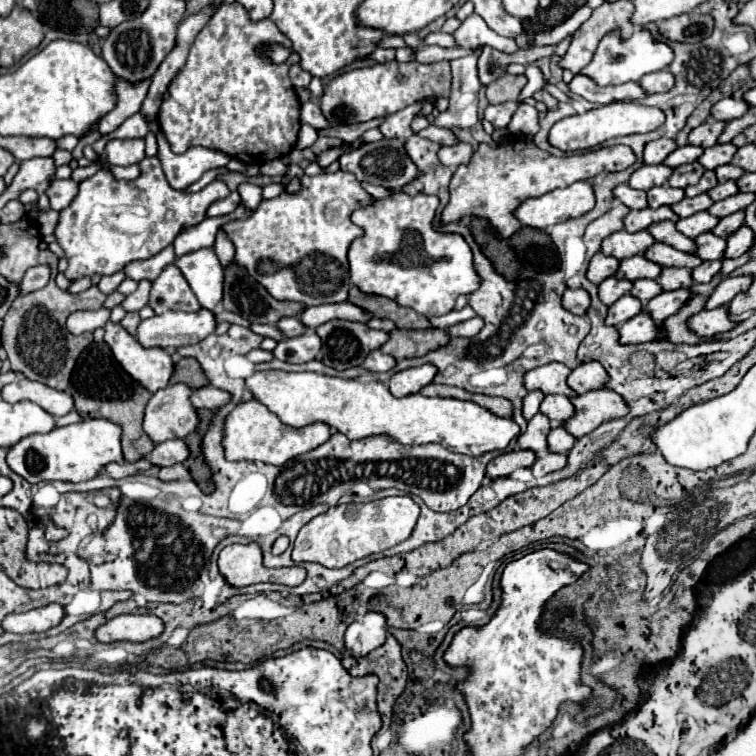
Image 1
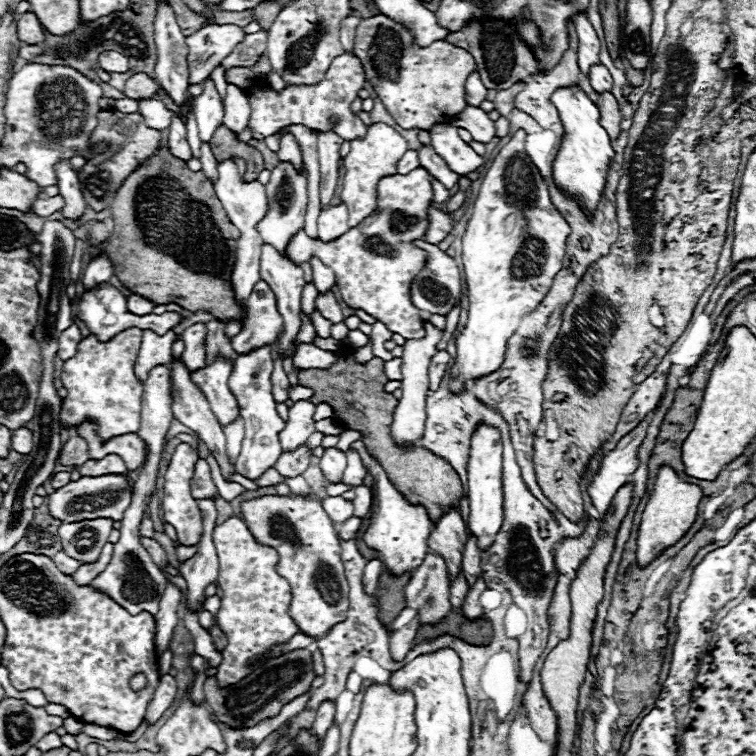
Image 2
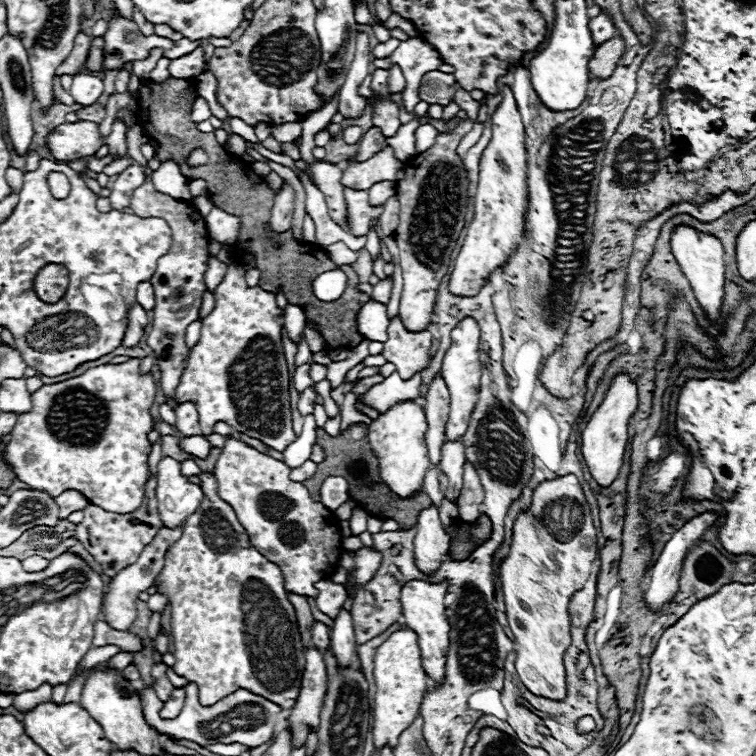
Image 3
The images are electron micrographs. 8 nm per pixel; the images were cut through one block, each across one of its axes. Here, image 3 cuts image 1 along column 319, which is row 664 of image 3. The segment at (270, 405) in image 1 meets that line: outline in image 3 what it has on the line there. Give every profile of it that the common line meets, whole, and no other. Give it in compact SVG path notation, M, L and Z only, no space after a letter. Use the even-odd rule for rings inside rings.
M398 630L394 632L374 654L374 685L371 695L374 695L373 704L370 707L371 727L374 748L380 750L384 744L390 748L396 748L400 734L412 724L412 720L418 716L422 698L426 694L426 674L420 660L420 648L418 648L418 636L412 630Z

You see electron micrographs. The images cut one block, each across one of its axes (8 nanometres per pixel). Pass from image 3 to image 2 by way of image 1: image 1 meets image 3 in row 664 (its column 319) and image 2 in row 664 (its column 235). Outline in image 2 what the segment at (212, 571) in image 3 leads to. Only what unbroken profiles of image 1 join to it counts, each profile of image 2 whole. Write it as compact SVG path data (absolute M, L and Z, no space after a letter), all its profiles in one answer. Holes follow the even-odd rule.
M236 516L228 518L226 522L222 522L214 528L214 544L216 544L216 552L218 552L218 562L220 562L220 572L218 572L216 582L222 588L222 606L218 610L218 624L228 636L228 644L222 650L222 664L218 666L216 680L222 688L226 688L230 684L240 682L248 672L252 672L252 668L248 668L248 664L246 664L248 658L266 652L270 646L274 646L278 642L290 640L298 632L298 626L288 616L292 592L290 592L290 584L276 572L278 552L274 548L270 548L266 544L258 544L256 538L252 536L252 532L248 530L248 526L244 524L244 520L236 518Z

